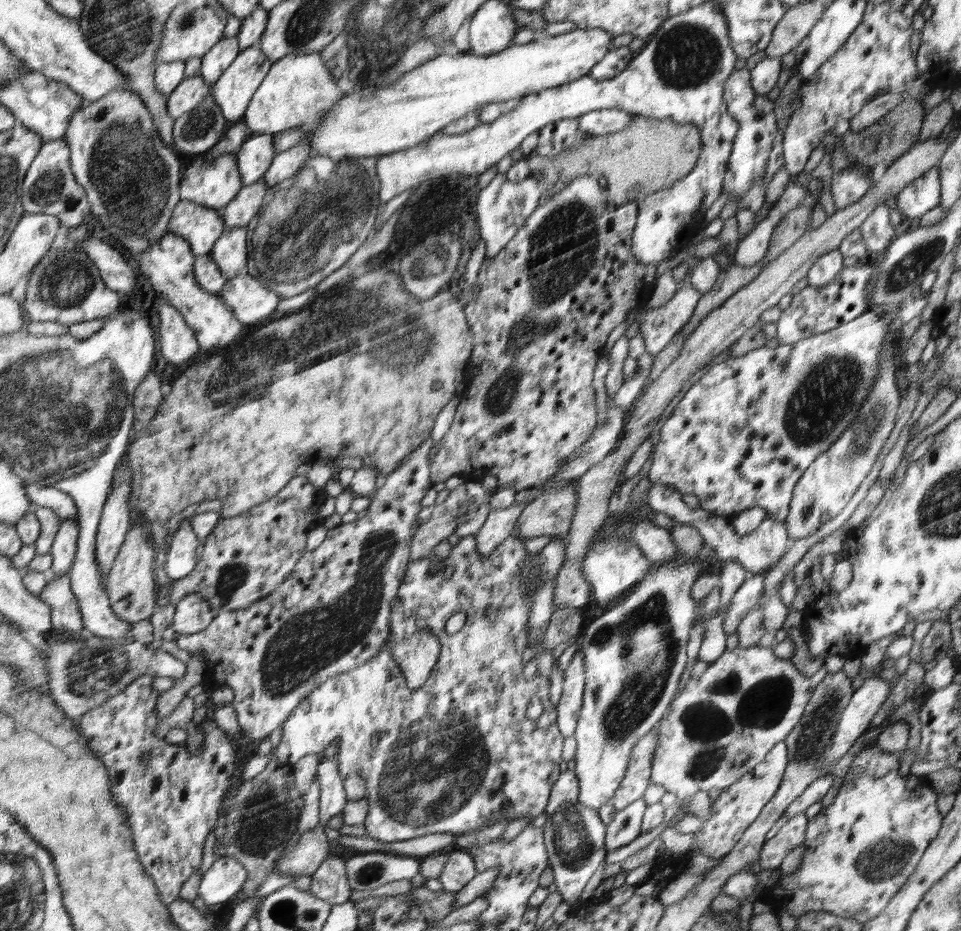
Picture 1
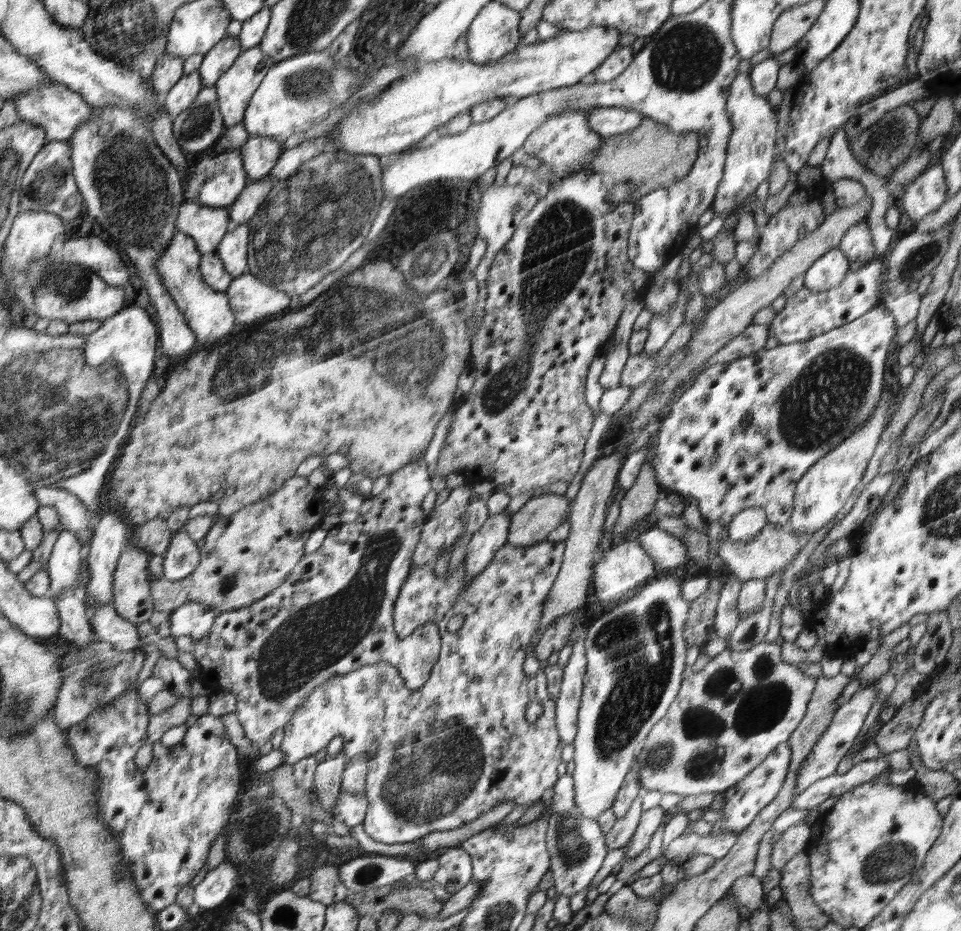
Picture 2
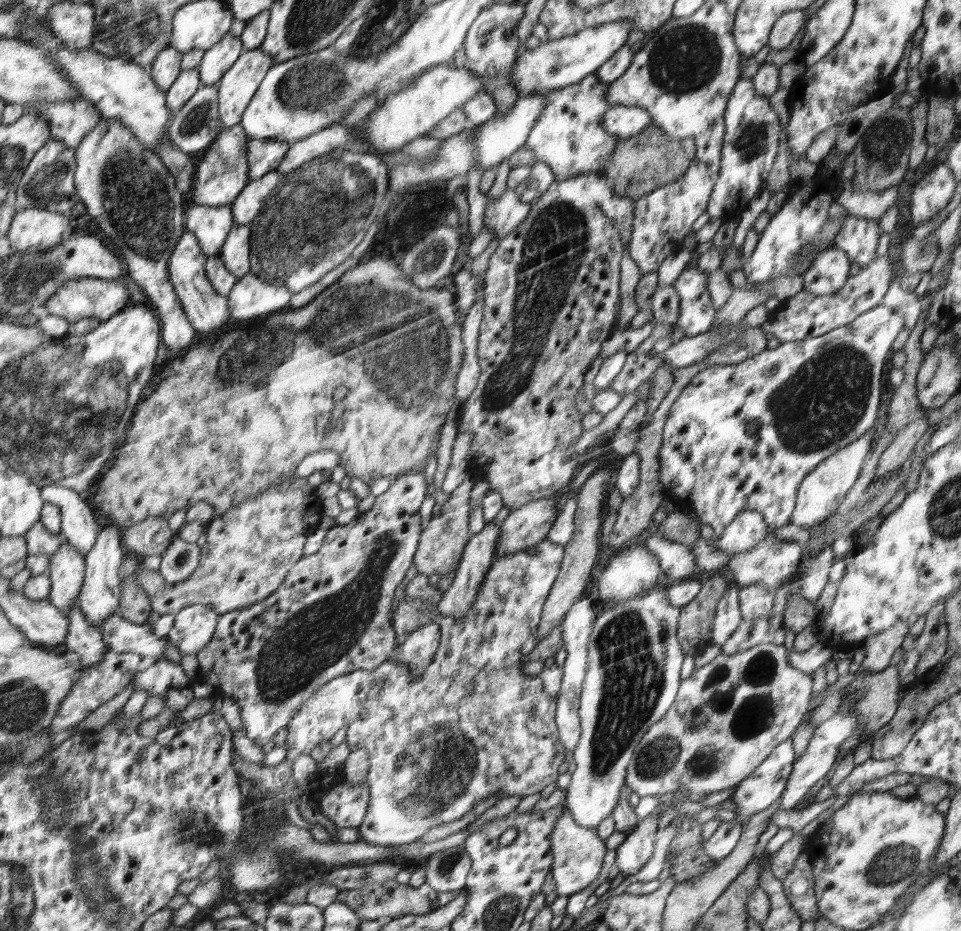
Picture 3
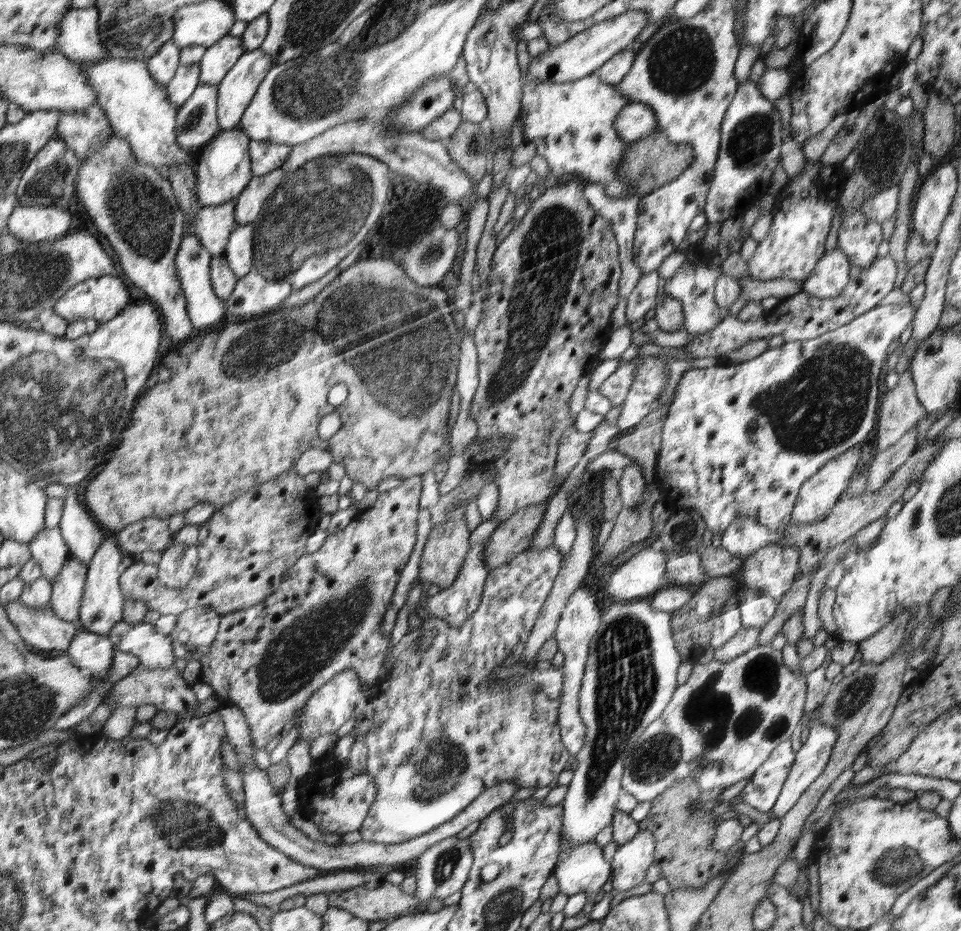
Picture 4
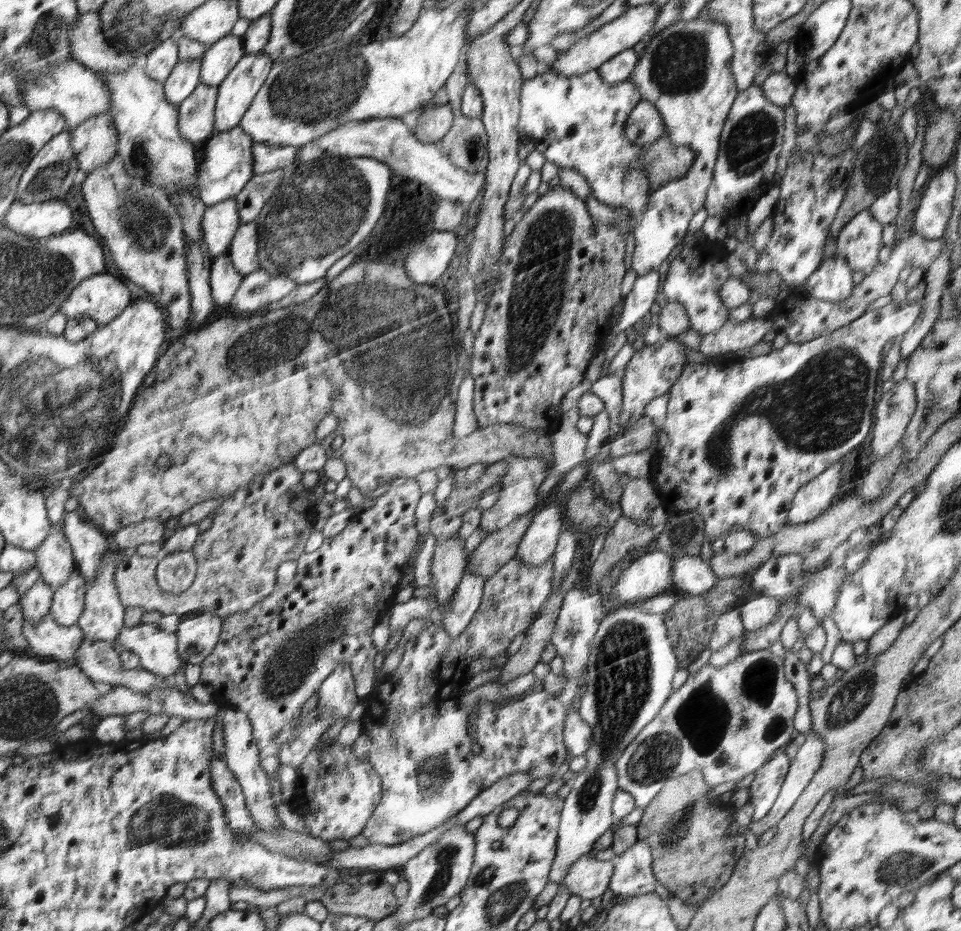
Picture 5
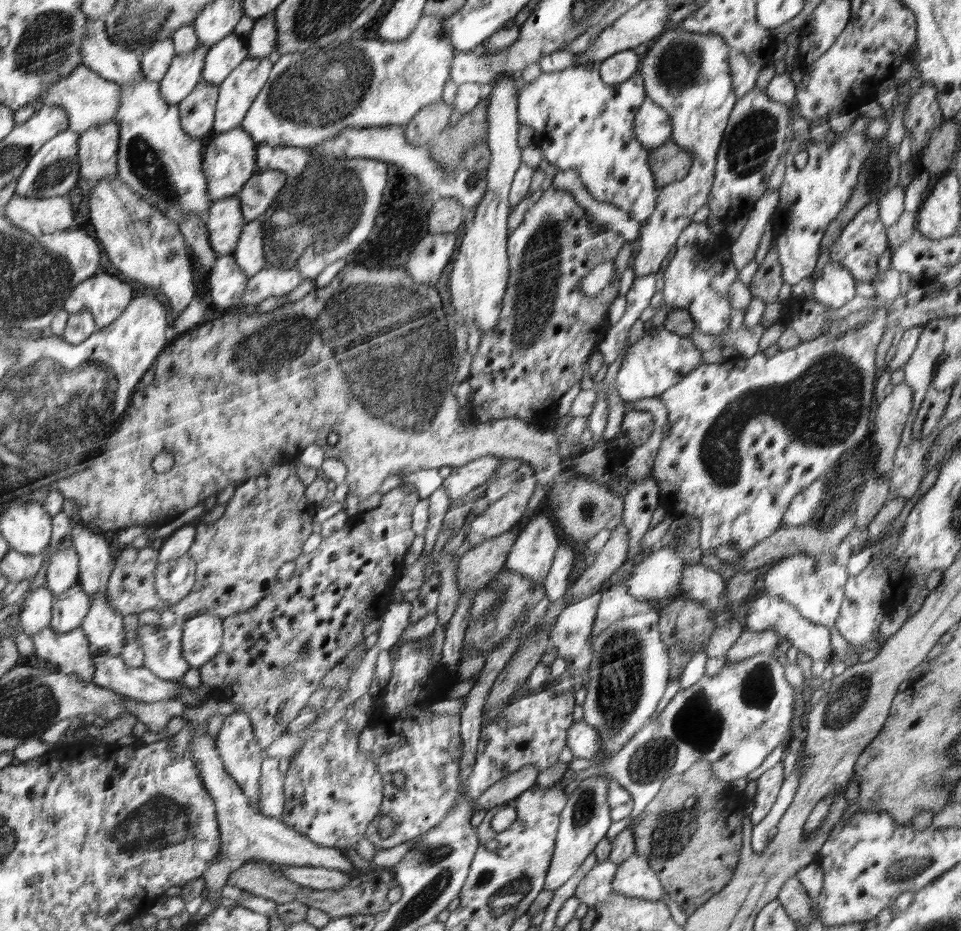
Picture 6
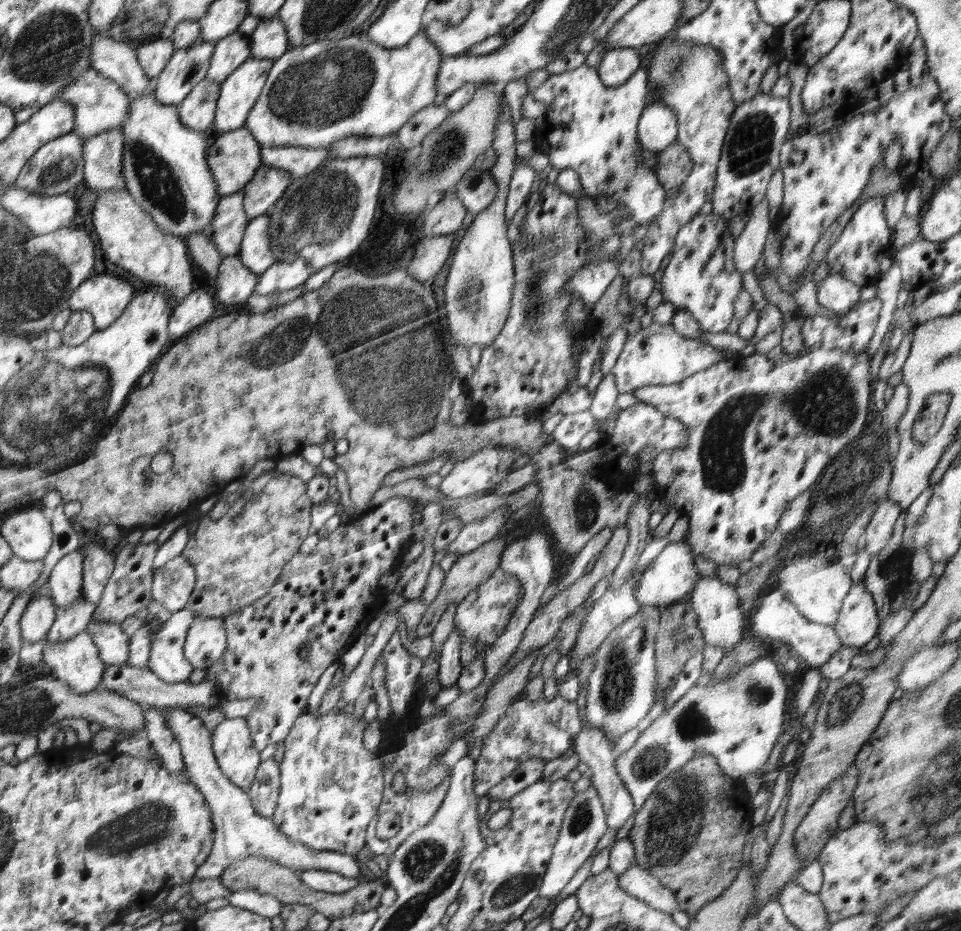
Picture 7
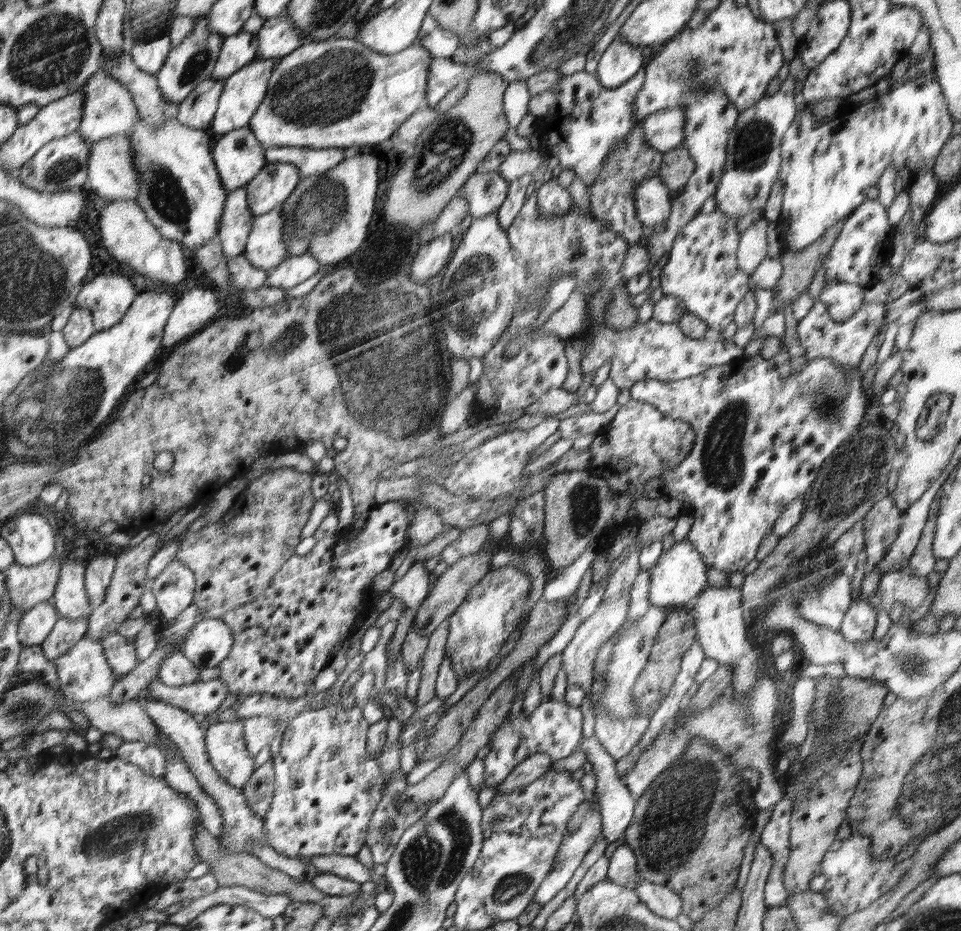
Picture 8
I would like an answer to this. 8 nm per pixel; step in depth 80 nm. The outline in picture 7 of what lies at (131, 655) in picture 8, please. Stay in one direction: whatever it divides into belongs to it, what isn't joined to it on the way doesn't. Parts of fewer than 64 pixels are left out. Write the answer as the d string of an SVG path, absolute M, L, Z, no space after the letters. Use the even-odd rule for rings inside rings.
M94 618L86 627L88 635L99 647L99 657L104 664L127 664L130 656L130 638L123 631L120 623L100 623Z

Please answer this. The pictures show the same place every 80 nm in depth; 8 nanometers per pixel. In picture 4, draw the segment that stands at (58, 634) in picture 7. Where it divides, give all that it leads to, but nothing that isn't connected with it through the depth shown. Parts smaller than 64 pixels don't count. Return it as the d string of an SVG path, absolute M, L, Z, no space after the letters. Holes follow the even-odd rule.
M66 555L60 576L54 582L52 607L66 622L77 622L83 599L87 566L82 561Z

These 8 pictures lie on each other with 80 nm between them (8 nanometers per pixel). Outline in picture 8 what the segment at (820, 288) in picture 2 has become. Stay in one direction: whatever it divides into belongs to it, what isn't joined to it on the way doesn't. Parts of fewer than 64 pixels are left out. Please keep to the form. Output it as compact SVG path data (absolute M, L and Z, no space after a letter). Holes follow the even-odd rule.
M826 282L819 299L826 305L828 314L834 322L846 322L863 305L864 289L859 285Z

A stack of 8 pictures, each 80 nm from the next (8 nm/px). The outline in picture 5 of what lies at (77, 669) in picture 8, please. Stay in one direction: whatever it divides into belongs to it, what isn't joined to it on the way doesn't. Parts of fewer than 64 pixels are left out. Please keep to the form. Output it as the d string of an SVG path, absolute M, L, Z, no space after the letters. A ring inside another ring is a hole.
M50 613L42 623L30 623L24 620L24 636L29 639L31 652L38 656L53 656L58 661L73 661L76 651L84 639L82 628L77 624L63 626L58 618Z

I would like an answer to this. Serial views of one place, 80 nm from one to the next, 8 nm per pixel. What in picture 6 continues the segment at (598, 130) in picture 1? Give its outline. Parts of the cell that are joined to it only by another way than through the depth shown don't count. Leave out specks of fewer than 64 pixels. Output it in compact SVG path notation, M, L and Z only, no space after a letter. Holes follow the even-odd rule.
M646 98L635 117L634 133L647 148L664 145L673 134L669 112L651 98Z

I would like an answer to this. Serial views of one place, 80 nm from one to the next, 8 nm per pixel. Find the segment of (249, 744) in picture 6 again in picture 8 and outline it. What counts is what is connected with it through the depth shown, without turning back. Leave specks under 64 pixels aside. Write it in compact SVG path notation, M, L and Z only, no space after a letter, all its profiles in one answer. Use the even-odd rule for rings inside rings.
M243 721L217 722L205 730L205 747L208 762L222 779L236 788L242 788L254 773L254 756L250 756L245 747Z

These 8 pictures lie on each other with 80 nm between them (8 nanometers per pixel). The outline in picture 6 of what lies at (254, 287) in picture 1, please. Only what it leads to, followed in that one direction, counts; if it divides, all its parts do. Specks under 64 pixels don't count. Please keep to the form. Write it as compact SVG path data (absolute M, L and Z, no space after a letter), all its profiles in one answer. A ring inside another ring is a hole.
M297 264L289 269L265 267L248 279L248 284L241 302L257 305L268 297L279 297L292 292L302 281Z

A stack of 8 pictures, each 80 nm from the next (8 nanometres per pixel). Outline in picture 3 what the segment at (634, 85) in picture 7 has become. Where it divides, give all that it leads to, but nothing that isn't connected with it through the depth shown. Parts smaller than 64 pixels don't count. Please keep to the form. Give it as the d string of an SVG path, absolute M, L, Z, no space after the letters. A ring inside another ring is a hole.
M592 74L576 85L543 93L547 104L538 116L526 142L535 160L547 163L556 181L564 181L579 174L602 173L603 164L615 152L618 138L603 129L603 115L612 104L607 99L608 83L600 82Z

